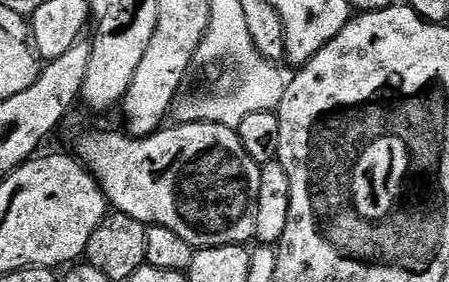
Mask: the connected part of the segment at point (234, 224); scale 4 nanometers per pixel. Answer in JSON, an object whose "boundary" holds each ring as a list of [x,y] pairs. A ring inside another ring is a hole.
{"boundary":[[[179,123],[163,126],[161,131],[149,135],[143,139],[136,139],[129,134],[118,131],[90,131],[78,139],[78,151],[76,158],[83,167],[88,168],[94,175],[94,180],[102,186],[102,192],[106,194],[109,206],[119,215],[127,215],[136,221],[151,227],[163,227],[172,229],[179,237],[184,237],[194,248],[215,247],[216,245],[236,245],[237,247],[249,244],[256,233],[256,201],[260,201],[260,173],[262,164],[257,163],[252,157],[248,157],[248,149],[240,141],[237,130],[233,127],[225,127],[219,123]]]}

